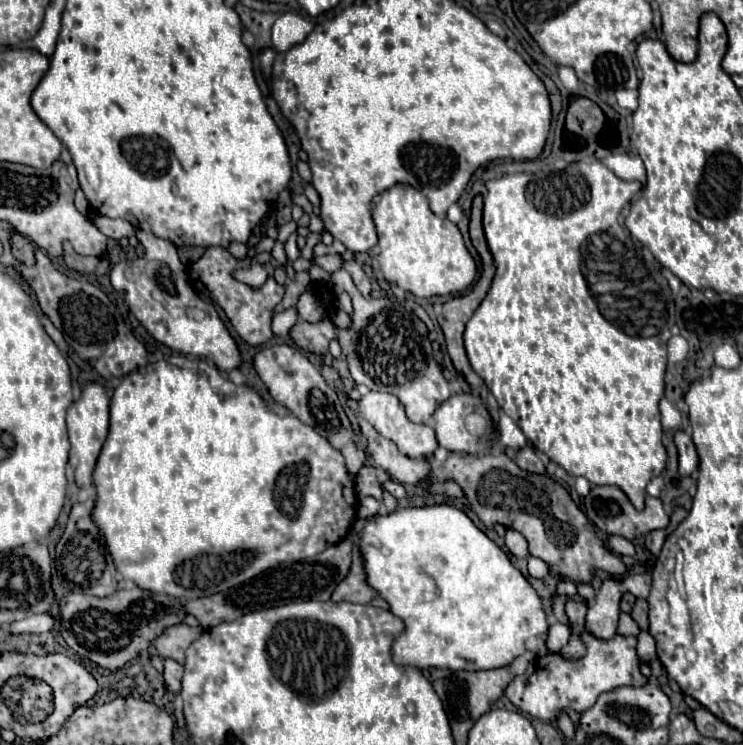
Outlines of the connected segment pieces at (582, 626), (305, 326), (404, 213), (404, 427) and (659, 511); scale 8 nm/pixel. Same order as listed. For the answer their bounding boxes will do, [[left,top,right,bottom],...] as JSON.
[[506,600,648,722],[290,316,336,356],[374,184,476,298],[358,390,438,458],[584,486,668,540]]

